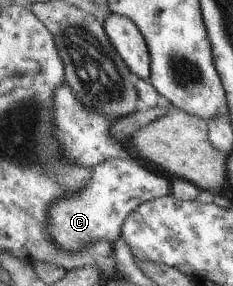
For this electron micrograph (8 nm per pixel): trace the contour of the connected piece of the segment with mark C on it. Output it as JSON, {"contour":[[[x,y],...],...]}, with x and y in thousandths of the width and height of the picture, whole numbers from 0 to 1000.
{"contour":[[[485,556],[425,570],[403,584],[412,587],[403,615],[386,643],[348,675],[240,710],[232,727],[215,734],[215,790],[206,808],[240,839],[240,850],[253,850],[275,871],[305,881],[361,871],[408,843],[438,843],[442,836],[498,853],[506,832],[528,818],[528,780],[575,734],[657,696],[738,678],[738,643],[725,640],[708,615],[691,615],[682,601],[657,601],[657,594],[605,580],[605,573],[588,573],[571,559]]]}

